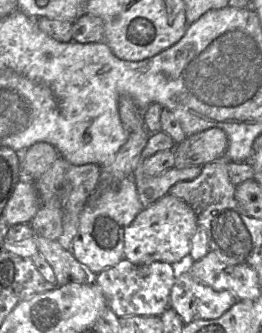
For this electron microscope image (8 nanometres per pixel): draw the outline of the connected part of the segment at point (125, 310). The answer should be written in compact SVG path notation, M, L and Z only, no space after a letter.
M122 259L115 266L94 276L104 294L108 307L119 317L160 316L170 307L170 293L175 283L178 268L166 262L134 264Z

